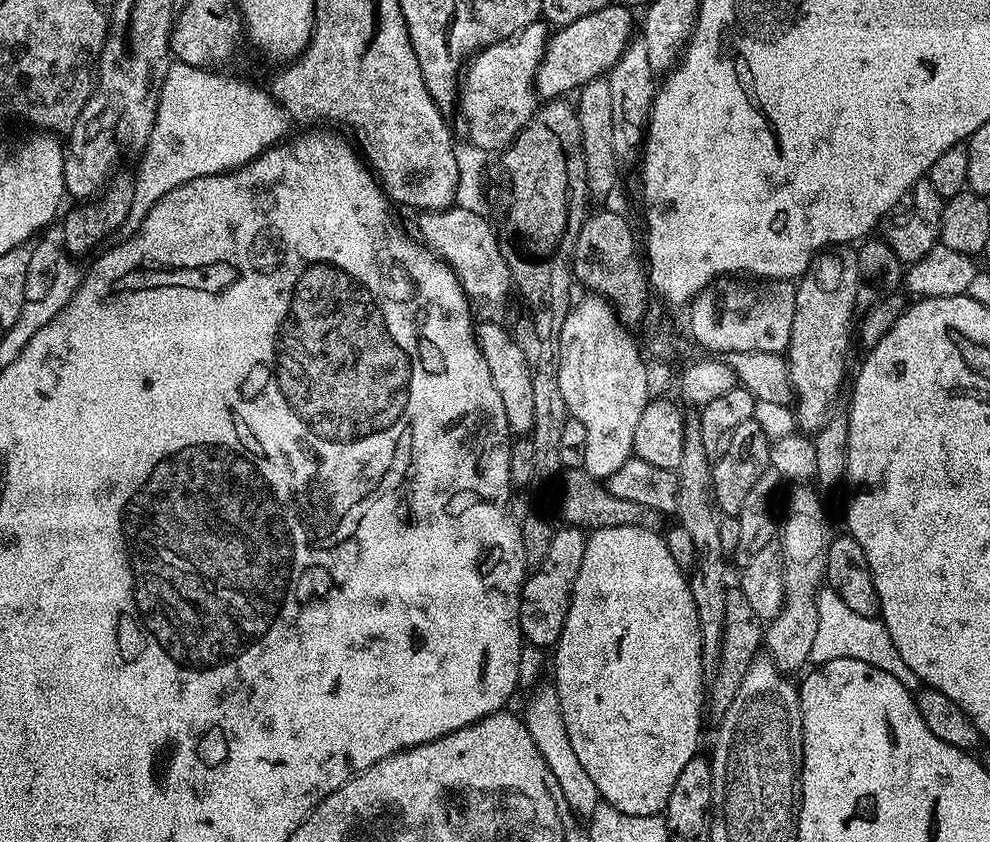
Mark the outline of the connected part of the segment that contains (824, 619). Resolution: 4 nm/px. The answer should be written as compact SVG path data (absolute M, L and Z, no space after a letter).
M827 586L821 587L818 596L818 634L814 634L814 646L808 658L816 666L830 662L834 658L870 662L870 666L878 666L878 670L894 674L894 678L898 678L898 682L902 682L910 690L921 687L920 679L916 677L914 670L910 670L910 666L902 662L902 654L898 654L883 619L854 614L854 610L850 610L850 606L842 602L840 595Z

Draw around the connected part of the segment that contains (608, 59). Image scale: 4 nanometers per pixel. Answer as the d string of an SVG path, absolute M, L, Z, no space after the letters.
M610 2L602 10L594 10L594 14L578 18L578 22L557 27L551 33L544 60L536 71L537 93L544 98L560 98L575 93L592 79L603 77L618 63L634 39L632 14L631 7L625 7L620 2Z

